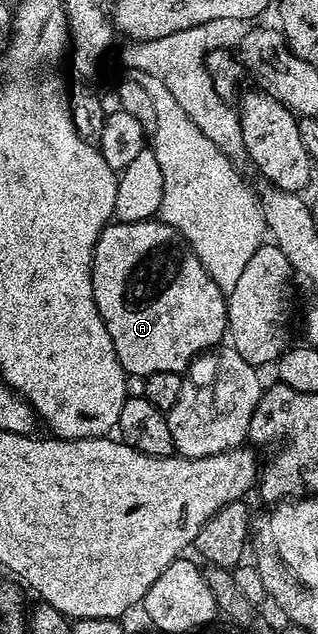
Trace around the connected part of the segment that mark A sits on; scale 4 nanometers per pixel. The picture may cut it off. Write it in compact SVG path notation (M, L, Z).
M143 220L136 223L111 221L109 226L102 229L102 235L96 240L96 248L94 249L90 267L92 268L92 292L96 300L96 308L104 320L104 328L108 328L108 336L112 336L116 356L126 370L127 375L134 377L135 374L138 380L142 380L145 379L146 375L155 374L156 372L182 374L199 354L217 347L221 343L218 341L227 337L227 295L218 287L216 280L212 280L212 276L206 271L204 264L200 264L200 260L194 255L194 249L182 239L181 234L178 234L166 222L161 220Z

